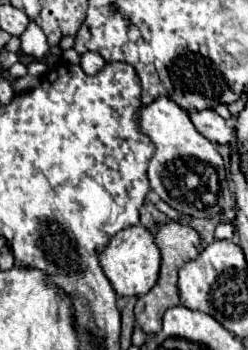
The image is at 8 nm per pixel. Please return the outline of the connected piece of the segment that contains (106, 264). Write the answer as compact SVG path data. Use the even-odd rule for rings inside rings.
M142 224L138 226L130 226L120 230L110 244L106 246L106 250L100 254L100 262L102 268L112 284L112 288L116 290L118 296L142 296L146 294L158 280L158 272L160 272L160 250L154 242L152 232L148 232Z

